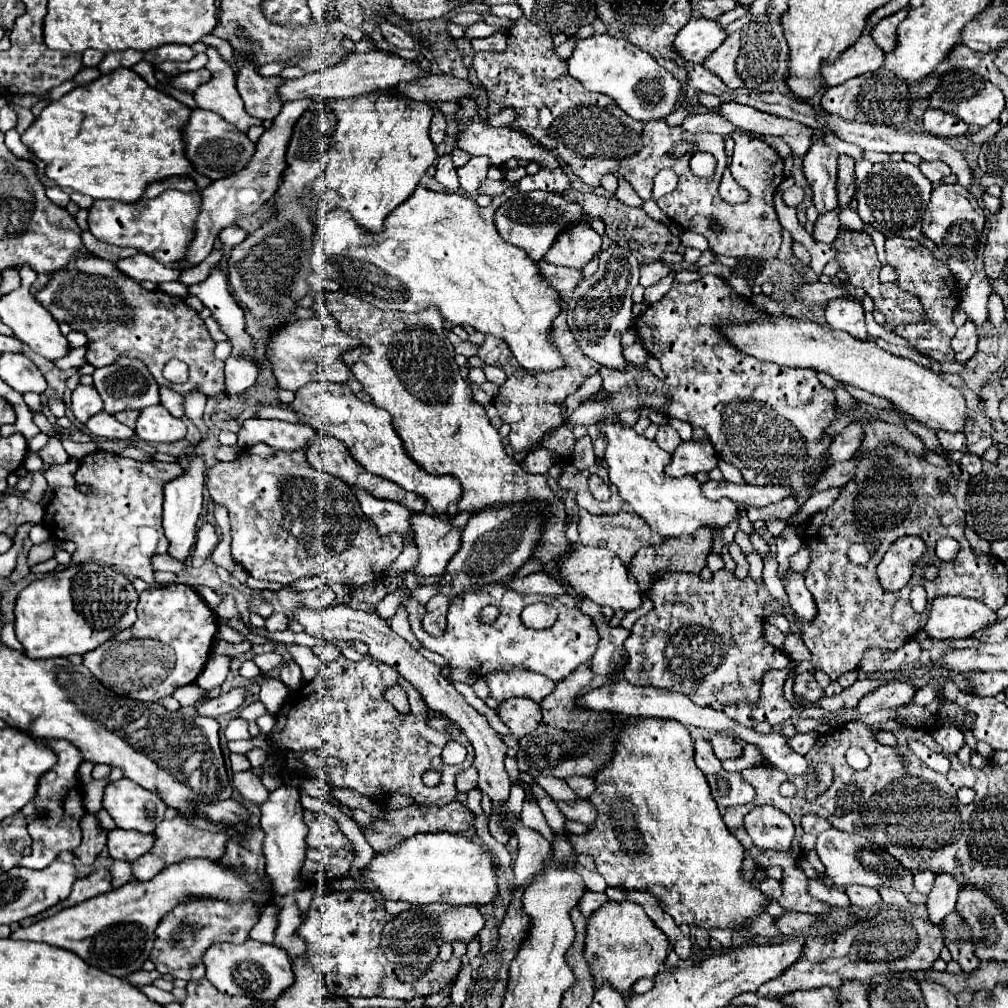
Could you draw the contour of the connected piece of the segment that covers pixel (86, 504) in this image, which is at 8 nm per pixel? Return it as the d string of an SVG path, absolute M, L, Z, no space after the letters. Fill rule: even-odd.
M97 450L89 456L85 456L79 462L79 470L75 472L77 484L85 482L91 484L97 492L87 496L77 492L77 488L57 488L53 490L53 496L49 504L45 506L43 526L49 530L49 534L57 540L71 540L75 542L77 550L73 552L73 562L99 562L105 566L115 566L121 570L127 578L141 578L149 586L157 586L157 580L153 576L151 558L158 554L166 554L169 542L161 528L161 504L163 504L163 484L183 472L179 462L137 462L131 458L123 458L113 452Z

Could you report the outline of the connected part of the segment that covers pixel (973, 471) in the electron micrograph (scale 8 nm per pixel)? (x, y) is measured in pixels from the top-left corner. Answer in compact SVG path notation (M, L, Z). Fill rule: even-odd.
M965 454L963 458L961 458L961 464L965 466L965 470L971 474L971 476L977 476L979 472L981 472L981 458L979 456L971 456L971 454Z

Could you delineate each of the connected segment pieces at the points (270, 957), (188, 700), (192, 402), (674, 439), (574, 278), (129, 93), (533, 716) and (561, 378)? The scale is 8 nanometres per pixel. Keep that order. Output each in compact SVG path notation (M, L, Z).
M251 938L243 944L223 942L211 946L207 954L203 954L203 964L207 966L209 982L225 994L277 1000L283 994L283 990L287 990L295 982L293 966L287 952L275 944L265 944Z
M191 684L191 686L183 686L179 688L175 694L173 694L183 706L189 706L189 704L195 704L197 696L201 696L201 688L197 684Z
M193 394L193 396L191 396L191 398L187 398L187 402L185 402L185 416L187 416L187 418L191 418L191 420L193 420L193 424L199 428L201 438L205 438L205 436L207 436L207 426L205 426L205 424L203 424L203 420L201 420L205 402L207 402L207 400L203 398L203 394Z
M663 424L663 426L659 426L659 432L657 432L655 442L657 442L659 448L663 448L665 452L673 452L673 450L681 444L681 438L679 438L679 434L677 434L669 424Z
M545 260L539 262L539 274L547 280L547 284L553 290L559 290L561 296L565 296L565 298L571 298L577 282L581 278L579 270L565 270L565 268L559 268L559 266L551 266Z
M113 70L85 86L73 88L59 100L49 102L35 122L21 134L21 142L45 162L45 176L61 188L71 188L75 192L87 194L95 200L119 200L119 202L137 202L145 186L153 180L169 176L187 176L192 178L199 191L208 187L212 181L199 175L193 166L185 160L181 130L191 114L191 108L177 102L169 94L151 88L139 74L133 70Z
M511 698L499 704L497 708L501 720L511 728L515 738L523 738L537 730L537 726L543 722L541 708L531 698Z
M559 298L559 308L561 308L561 310L559 310L559 316L555 318L553 328L551 328L549 334L551 334L551 344L553 344L553 346L561 352L561 356L565 358L565 368L549 370L548 372L531 372L525 370L525 368L517 366L517 362L515 362L511 350L507 350L507 344L505 344L503 340L499 340L499 342L485 342L485 344L483 344L483 352L481 352L481 348L479 348L479 358L481 358L485 364L503 366L503 370L505 370L505 374L507 374L507 380L505 380L505 384L501 386L499 396L495 398L495 408L497 408L497 412L499 412L499 418L511 426L509 442L511 442L515 454L527 452L527 450L535 448L535 446L543 440L543 436L545 436L547 432L559 428L559 426L565 422L565 420L563 420L563 406L561 406L561 404L565 402L565 398L571 396L575 390L579 390L581 384L583 384L589 376L597 374L597 370L599 370L599 364L597 364L595 360L587 358L587 356L579 350L579 346L577 346L577 342L575 342L571 330L567 328L565 318L567 318L569 304L567 304L563 298Z

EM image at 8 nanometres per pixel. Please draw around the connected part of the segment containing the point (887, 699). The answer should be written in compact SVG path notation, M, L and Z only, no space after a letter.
M889 682L879 686L877 690L865 694L861 698L861 702L857 704L857 710L861 714L869 714L869 712L877 712L881 708L897 708L903 706L907 702L911 702L915 694L915 686L909 682Z

